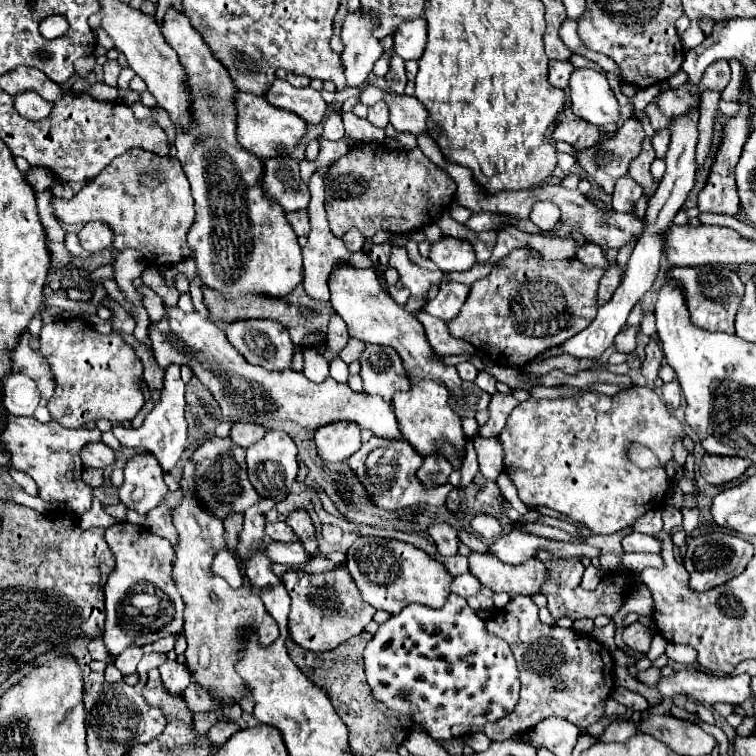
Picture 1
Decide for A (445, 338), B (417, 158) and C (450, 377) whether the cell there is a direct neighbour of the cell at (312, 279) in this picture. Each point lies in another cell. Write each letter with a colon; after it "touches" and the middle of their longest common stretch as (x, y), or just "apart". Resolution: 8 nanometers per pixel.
A: apart
B: touches (324, 206)
C: touches (371, 270)

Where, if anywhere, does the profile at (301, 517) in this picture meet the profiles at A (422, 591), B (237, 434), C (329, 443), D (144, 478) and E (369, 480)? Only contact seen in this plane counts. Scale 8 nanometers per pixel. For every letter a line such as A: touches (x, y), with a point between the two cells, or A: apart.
A: apart
B: apart
C: apart
D: apart
E: apart

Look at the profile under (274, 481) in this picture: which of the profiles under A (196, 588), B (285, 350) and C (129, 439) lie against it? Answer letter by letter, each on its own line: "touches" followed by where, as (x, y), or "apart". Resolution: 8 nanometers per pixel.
A: apart
B: apart
C: apart

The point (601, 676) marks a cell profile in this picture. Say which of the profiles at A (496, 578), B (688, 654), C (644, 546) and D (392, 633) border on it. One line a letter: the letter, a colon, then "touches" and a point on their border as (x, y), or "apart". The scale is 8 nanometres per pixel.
A: touches (521, 594)
B: apart
C: apart
D: touches (512, 655)

